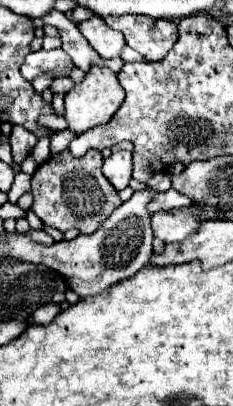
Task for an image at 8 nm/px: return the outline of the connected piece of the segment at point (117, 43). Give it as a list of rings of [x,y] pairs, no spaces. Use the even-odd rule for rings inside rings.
[[[91,16],[89,20],[83,20],[79,24],[79,30],[101,58],[115,58],[121,54],[125,40],[121,32],[109,28],[103,18]]]

